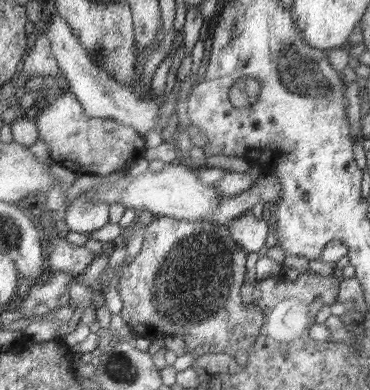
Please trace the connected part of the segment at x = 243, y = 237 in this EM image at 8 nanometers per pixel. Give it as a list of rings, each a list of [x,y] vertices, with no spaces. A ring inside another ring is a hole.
[[[251,212],[231,221],[227,224],[230,235],[248,253],[259,252],[265,247],[265,238],[269,234],[268,222],[262,217],[255,216]]]

